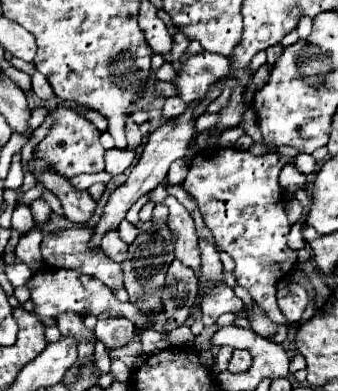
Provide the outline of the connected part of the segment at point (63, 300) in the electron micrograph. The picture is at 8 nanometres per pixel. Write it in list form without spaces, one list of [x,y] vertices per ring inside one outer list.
[[[57,269],[57,271],[33,275],[33,281],[29,281],[29,289],[31,289],[31,301],[35,305],[35,315],[41,315],[41,317],[57,317],[57,313],[63,313],[63,311],[89,313],[89,315],[97,315],[97,317],[121,313],[123,317],[131,319],[137,327],[165,331],[165,313],[161,313],[161,317],[141,317],[141,313],[137,313],[137,309],[133,309],[133,303],[119,303],[109,287],[105,287],[95,277],[81,275],[77,271]]]

